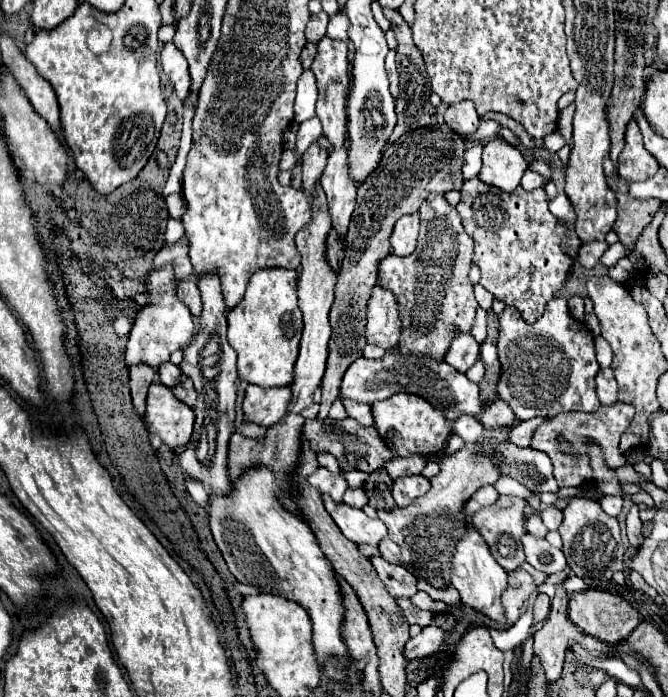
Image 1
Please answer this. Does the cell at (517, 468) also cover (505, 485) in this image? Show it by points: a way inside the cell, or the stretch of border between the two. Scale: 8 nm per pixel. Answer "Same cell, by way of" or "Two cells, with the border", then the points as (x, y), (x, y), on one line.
Two cells, with the border (502, 475), (516, 479), (533, 492)

